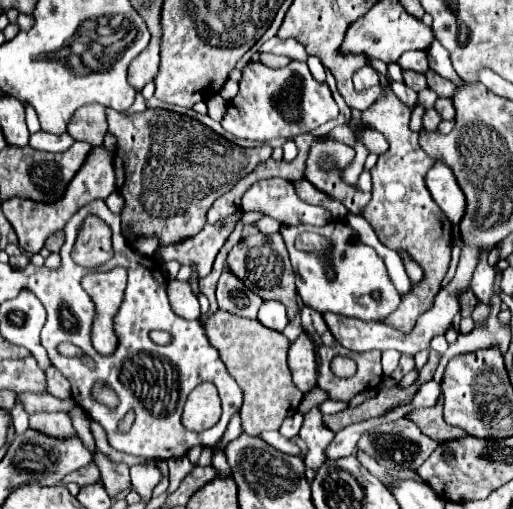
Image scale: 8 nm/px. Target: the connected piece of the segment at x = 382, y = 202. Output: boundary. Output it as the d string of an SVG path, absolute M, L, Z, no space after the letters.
M384 88L384 98L380 98L372 108L362 112L362 122L380 130L390 148L382 154L372 168L372 200L364 210L364 218L372 224L378 238L392 250L406 250L426 272L426 278L412 288L408 296L402 296L402 302L394 314L386 318L386 324L394 326L400 332L412 332L416 320L428 312L434 304L434 298L440 290L442 278L450 264L452 250L452 224L436 208L432 196L428 196L428 188L424 186L424 176L428 168L432 168L434 158L430 158L418 142L418 134L410 130L410 108L406 108L390 88Z

